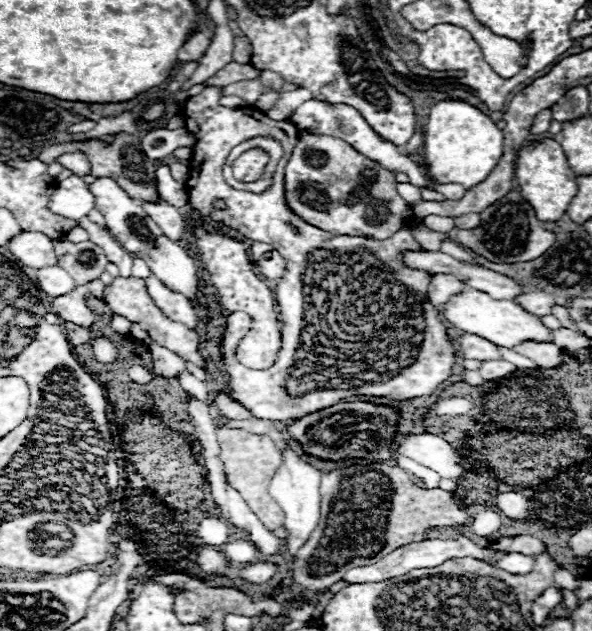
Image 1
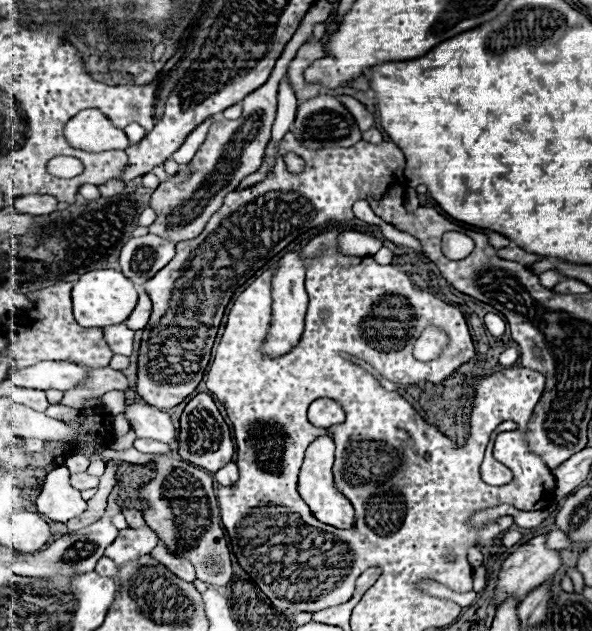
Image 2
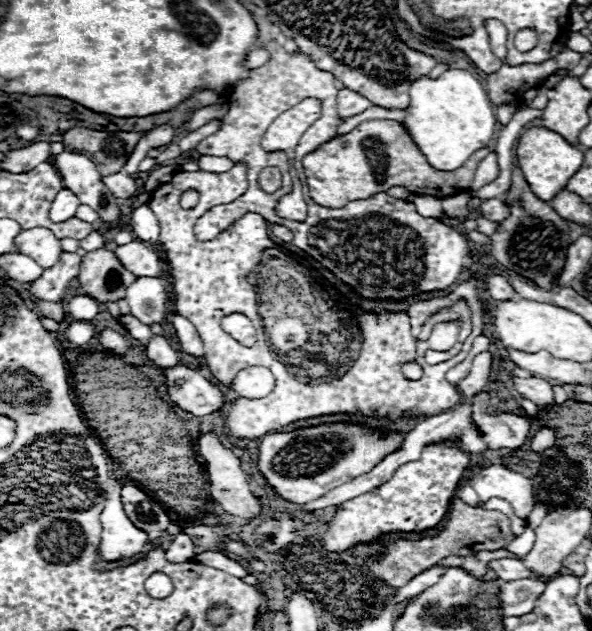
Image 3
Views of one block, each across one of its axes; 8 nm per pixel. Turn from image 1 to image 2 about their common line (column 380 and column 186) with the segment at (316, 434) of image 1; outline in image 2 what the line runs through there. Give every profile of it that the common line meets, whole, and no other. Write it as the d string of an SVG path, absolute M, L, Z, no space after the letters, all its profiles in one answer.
M202 392L202 394L194 396L186 404L184 414L180 418L180 438L178 438L178 442L180 442L178 454L184 460L188 460L188 462L192 462L192 464L212 472L212 474L218 472L218 468L222 468L226 462L230 462L230 458L234 454L234 444L232 444L230 428L224 422L224 418L222 418L220 410L216 408L216 404L214 404L210 394Z

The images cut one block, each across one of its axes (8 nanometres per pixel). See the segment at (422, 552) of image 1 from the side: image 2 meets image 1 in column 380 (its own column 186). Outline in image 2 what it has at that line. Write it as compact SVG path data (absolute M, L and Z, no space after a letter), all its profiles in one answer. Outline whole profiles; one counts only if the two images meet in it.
M158 542L158 546L152 550L152 558L156 558L160 564L170 568L170 572L174 572L176 576L180 576L186 582L194 582L196 580L194 566L188 560L182 560L178 556L174 556L172 552L168 552L168 548L162 542Z

